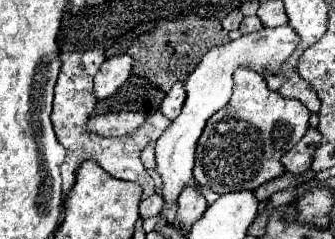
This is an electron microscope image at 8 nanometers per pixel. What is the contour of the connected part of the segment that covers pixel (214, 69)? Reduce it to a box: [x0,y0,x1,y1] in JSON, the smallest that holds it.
[155,26,299,206]

